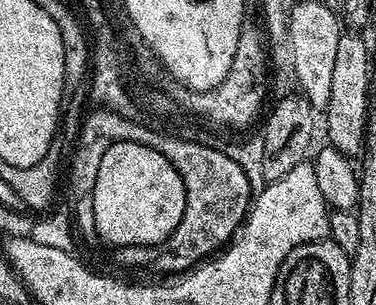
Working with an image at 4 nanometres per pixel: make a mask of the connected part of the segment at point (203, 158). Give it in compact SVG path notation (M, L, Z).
M135 120L131 127L111 127L111 135L107 135L107 138L112 142L137 141L139 144L157 149L168 157L173 167L181 173L181 179L185 184L186 205L181 221L185 221L184 217L187 217L185 223L189 225L195 221L201 221L201 233L221 233L223 245L234 238L250 210L253 194L245 172L233 161L226 150L221 151L203 143L161 133L143 125L138 120Z

